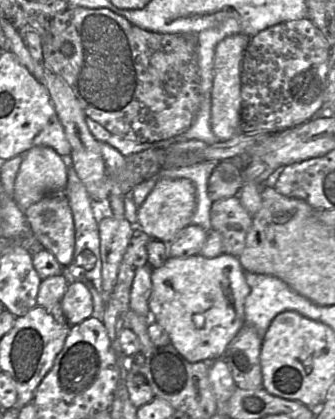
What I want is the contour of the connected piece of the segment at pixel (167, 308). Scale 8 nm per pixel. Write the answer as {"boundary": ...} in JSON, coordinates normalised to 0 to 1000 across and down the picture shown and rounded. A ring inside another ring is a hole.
{"boundary":[[[660,606],[642,616],[579,609],[561,616],[507,611],[478,640],[454,644],[445,742],[451,766],[481,776],[507,802],[507,819],[567,864],[627,866],[663,854],[681,821],[731,773],[731,716],[746,685],[710,613]]]}

